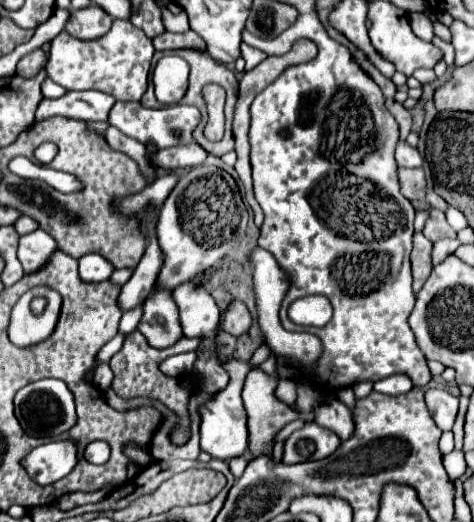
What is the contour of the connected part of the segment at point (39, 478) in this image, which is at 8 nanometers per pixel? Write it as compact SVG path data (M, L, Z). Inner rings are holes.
M66 440L66 442L50 442L38 446L22 460L22 464L36 484L40 486L52 484L64 478L74 468L76 444Z

